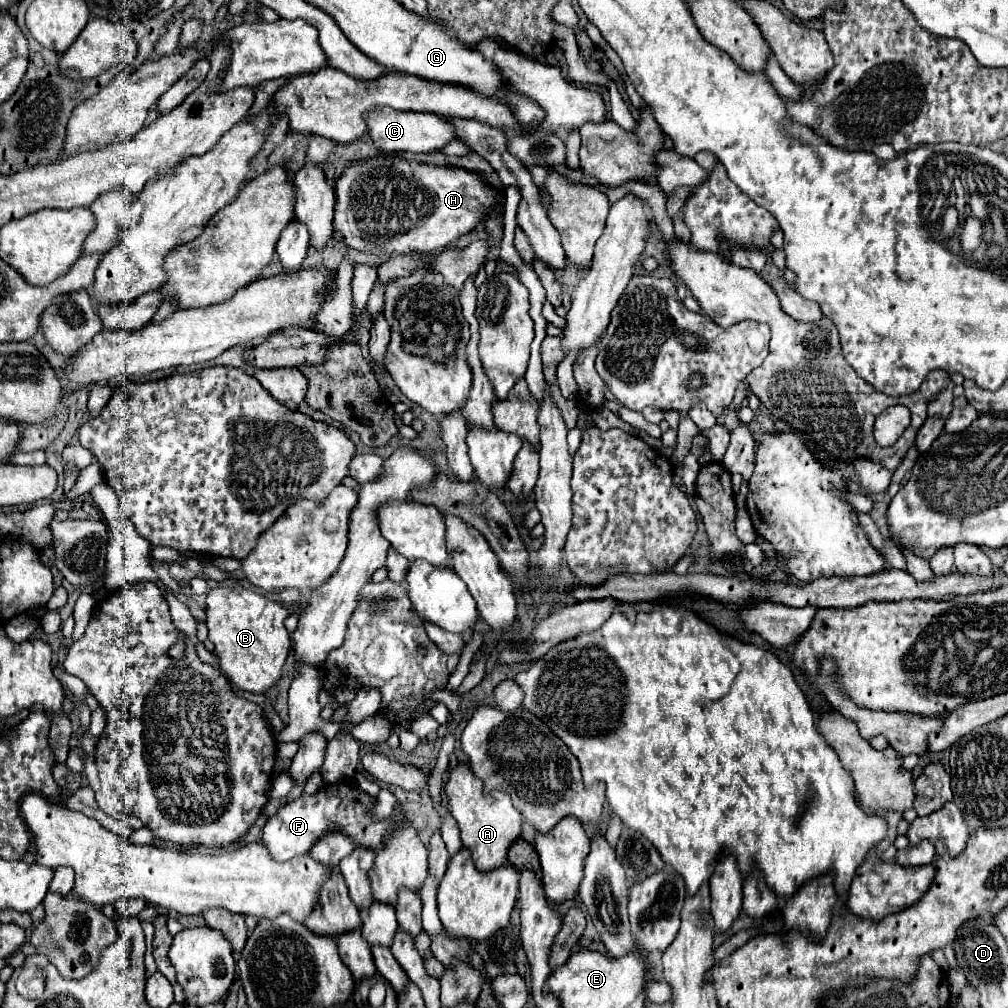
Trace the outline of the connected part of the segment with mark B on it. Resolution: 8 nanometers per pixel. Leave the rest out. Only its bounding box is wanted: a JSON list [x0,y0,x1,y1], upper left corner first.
[207,587,291,693]

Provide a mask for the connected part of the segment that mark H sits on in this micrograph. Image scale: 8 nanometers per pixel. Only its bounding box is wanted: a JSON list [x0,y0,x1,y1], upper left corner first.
[333,155,501,253]

